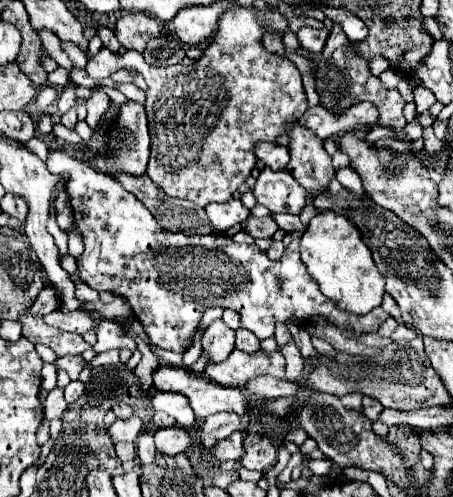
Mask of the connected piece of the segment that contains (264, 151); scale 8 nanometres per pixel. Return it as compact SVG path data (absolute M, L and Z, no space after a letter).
M256 143L254 145L254 155L256 155L258 161L262 161L272 171L286 169L286 165L290 161L288 149L278 145L278 143Z

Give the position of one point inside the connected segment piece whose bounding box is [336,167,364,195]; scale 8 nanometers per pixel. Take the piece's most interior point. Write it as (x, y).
(348, 177)

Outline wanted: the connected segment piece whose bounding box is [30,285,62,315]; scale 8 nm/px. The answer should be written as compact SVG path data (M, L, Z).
M46 285L42 291L40 291L40 295L38 295L38 299L34 301L34 305L32 305L32 313L40 313L40 315L44 315L44 313L54 313L54 311L58 311L62 305L58 303L58 295L54 295L54 289L50 287L50 285Z

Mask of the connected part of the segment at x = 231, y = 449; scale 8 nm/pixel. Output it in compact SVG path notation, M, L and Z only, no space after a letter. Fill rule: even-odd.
M236 431L234 435L220 439L210 453L218 459L218 461L230 461L230 459L240 459L242 455L242 441L246 437L246 431Z

